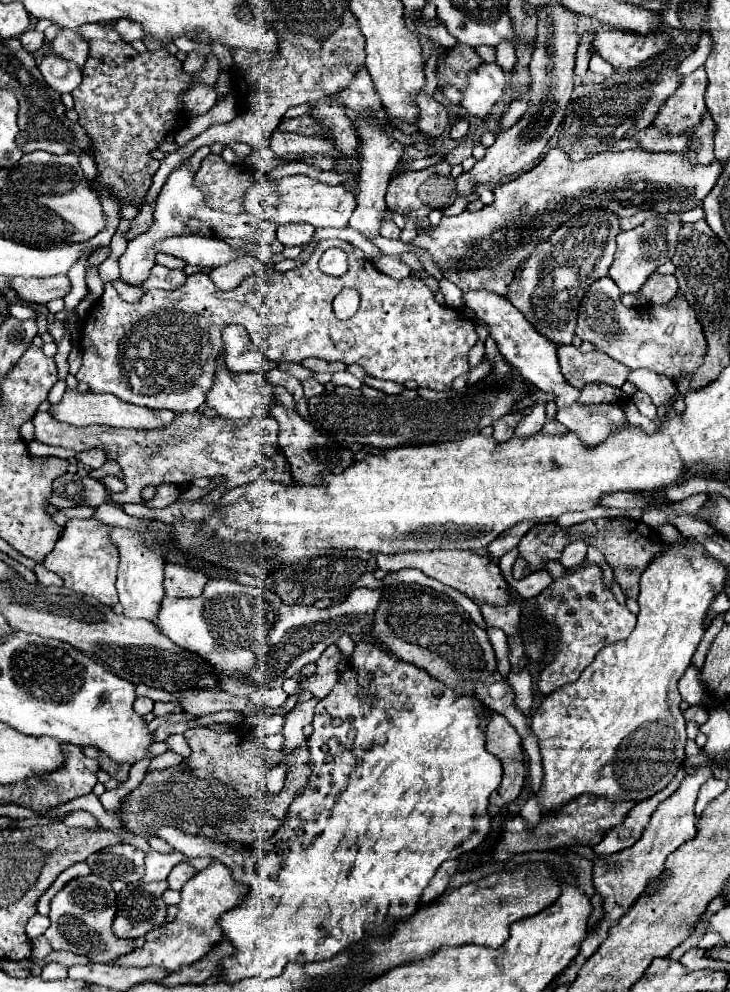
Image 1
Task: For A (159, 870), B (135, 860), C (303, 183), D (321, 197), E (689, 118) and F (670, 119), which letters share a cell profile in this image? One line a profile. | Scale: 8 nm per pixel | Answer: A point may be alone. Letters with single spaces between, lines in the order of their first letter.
A
B
C D
E F

